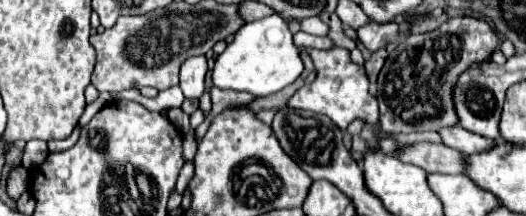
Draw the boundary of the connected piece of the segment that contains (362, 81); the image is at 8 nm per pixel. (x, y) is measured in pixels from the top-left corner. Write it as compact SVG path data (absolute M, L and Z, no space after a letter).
M332 48L328 52L322 52L322 50L308 50L308 52L314 60L318 76L312 84L302 86L288 100L288 106L326 114L340 130L346 130L348 124L356 118L364 120L366 124L376 124L379 121L378 101L368 92L368 76L366 76L364 66L352 64L350 52L343 48Z

